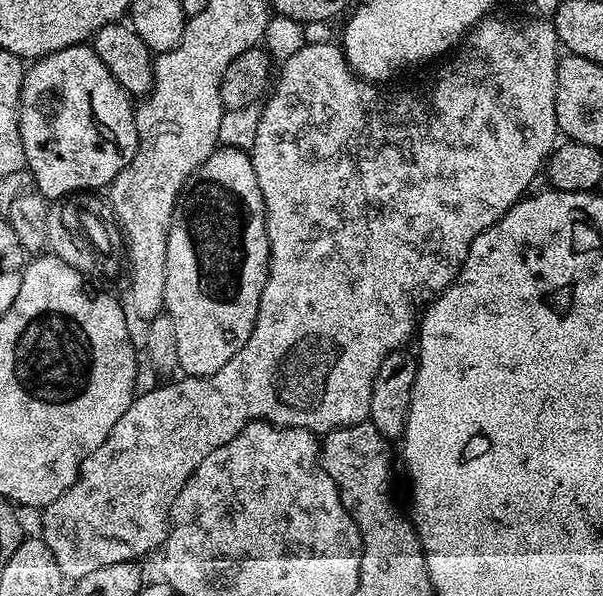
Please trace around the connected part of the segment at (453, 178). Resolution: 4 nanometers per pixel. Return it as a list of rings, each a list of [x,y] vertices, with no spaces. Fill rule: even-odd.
[[[487,16],[483,18],[482,21],[476,23],[473,30],[466,35],[461,45],[453,51],[452,57],[449,59],[451,62],[435,76],[434,83],[432,83],[431,86],[422,86],[419,90],[382,90],[386,88],[373,82],[368,82],[365,78],[359,78],[358,75],[351,70],[349,64],[346,63],[346,56],[342,53],[341,45],[334,43],[333,46],[330,42],[314,42],[311,46],[310,43],[304,44],[300,48],[300,52],[288,56],[281,63],[282,71],[280,71],[279,74],[277,71],[276,81],[273,83],[272,89],[269,91],[268,97],[261,107],[262,115],[260,116],[260,124],[256,127],[256,144],[248,151],[250,159],[252,160],[252,166],[256,172],[256,180],[260,184],[260,192],[264,196],[264,204],[266,205],[266,231],[268,232],[268,244],[270,245],[268,276],[264,284],[264,292],[260,296],[260,308],[256,312],[256,324],[252,328],[252,332],[248,336],[244,348],[240,348],[240,352],[236,352],[236,356],[232,356],[232,360],[228,360],[228,364],[224,364],[224,368],[220,368],[220,372],[209,374],[203,378],[182,376],[179,377],[179,382],[170,382],[167,386],[158,386],[155,390],[144,391],[143,394],[141,391],[141,393],[135,397],[134,401],[131,402],[128,412],[124,412],[124,416],[120,416],[120,420],[116,420],[116,428],[112,428],[112,432],[108,432],[108,440],[104,440],[104,444],[100,444],[100,448],[96,448],[96,452],[92,452],[92,456],[88,456],[88,460],[84,460],[84,464],[78,470],[78,478],[72,484],[72,488],[68,488],[68,492],[64,492],[64,496],[60,496],[53,504],[45,507],[45,509],[41,511],[42,530],[40,530],[40,536],[48,544],[48,548],[52,548],[52,556],[56,556],[56,564],[60,564],[60,572],[62,573],[63,579],[73,580],[80,576],[88,576],[88,572],[96,572],[96,568],[104,568],[108,564],[120,564],[121,562],[142,560],[145,554],[150,554],[153,550],[155,553],[155,551],[166,542],[166,537],[170,531],[170,509],[176,500],[176,496],[180,496],[180,488],[184,488],[184,484],[190,479],[192,472],[196,472],[196,468],[200,468],[204,456],[208,456],[212,452],[216,452],[216,448],[228,444],[228,440],[232,440],[237,436],[249,422],[261,420],[264,422],[273,422],[275,426],[303,426],[304,429],[311,430],[315,436],[325,436],[329,430],[335,430],[341,426],[351,426],[357,422],[365,422],[369,419],[370,401],[372,400],[372,380],[376,380],[376,372],[380,368],[380,364],[384,364],[384,360],[392,351],[403,349],[403,347],[407,345],[406,341],[408,341],[409,338],[411,341],[411,339],[415,337],[420,321],[420,311],[431,299],[441,294],[443,290],[447,290],[456,280],[456,276],[462,271],[462,264],[468,256],[472,240],[476,240],[476,236],[480,236],[480,232],[492,228],[492,224],[496,224],[496,220],[503,218],[503,216],[520,201],[523,195],[531,189],[529,186],[533,184],[534,177],[536,177],[537,174],[539,177],[546,159],[550,157],[560,138],[560,131],[556,124],[556,104],[554,103],[560,43],[554,31],[553,21],[541,16],[529,16],[530,18],[524,19],[523,22],[513,22],[510,18],[494,17],[495,16]]]

